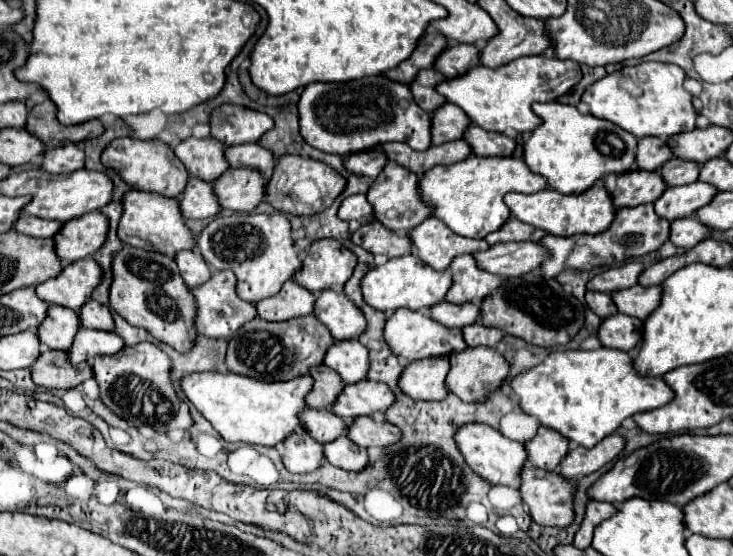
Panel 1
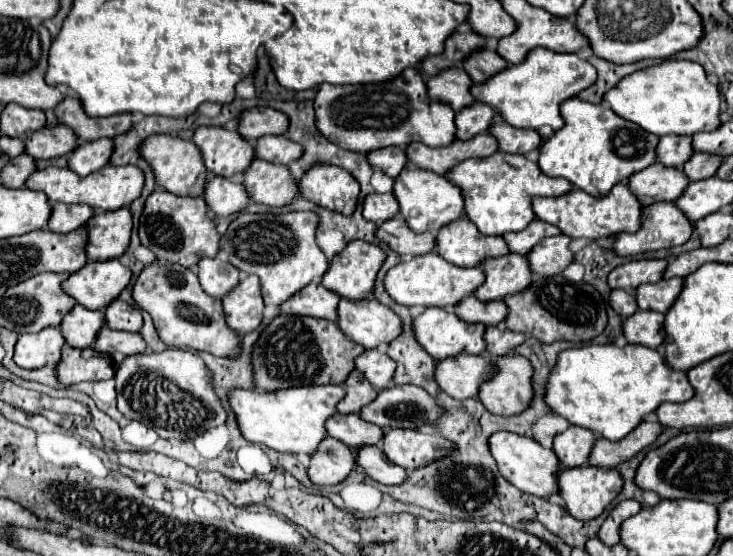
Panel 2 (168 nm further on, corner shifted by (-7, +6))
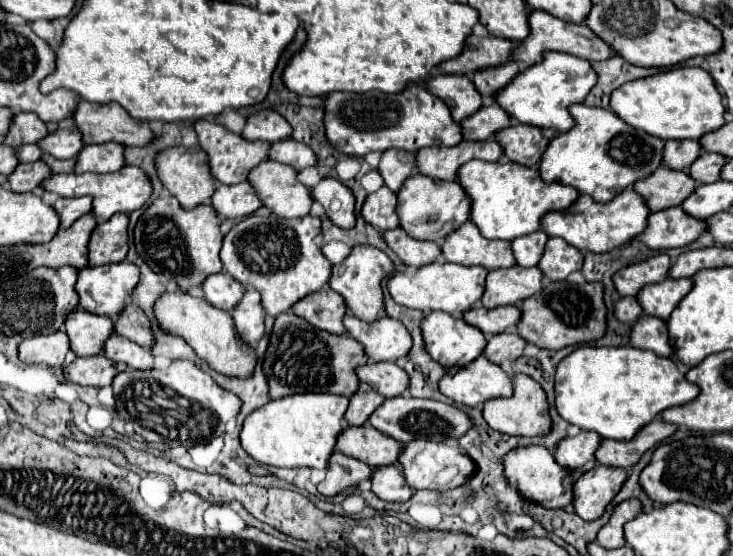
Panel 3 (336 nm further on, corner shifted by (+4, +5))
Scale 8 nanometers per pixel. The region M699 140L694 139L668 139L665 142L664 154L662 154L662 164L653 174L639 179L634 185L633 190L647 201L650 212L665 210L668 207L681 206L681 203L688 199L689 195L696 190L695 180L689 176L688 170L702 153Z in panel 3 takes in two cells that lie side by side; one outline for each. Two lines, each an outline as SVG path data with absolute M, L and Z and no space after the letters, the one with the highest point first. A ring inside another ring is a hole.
M668 139L665 142L664 154L662 154L662 164L669 169L688 171L697 158L700 158L702 152L699 140Z
M661 164L653 174L639 179L632 188L647 201L650 212L656 212L681 206L696 190L696 184L688 171L669 169Z

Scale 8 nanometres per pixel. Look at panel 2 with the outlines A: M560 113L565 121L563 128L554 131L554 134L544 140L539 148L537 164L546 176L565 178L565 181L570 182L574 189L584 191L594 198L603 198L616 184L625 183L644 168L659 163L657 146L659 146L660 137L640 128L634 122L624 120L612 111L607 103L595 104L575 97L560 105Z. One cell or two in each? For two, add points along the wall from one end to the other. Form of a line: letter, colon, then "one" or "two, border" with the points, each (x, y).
A: one

